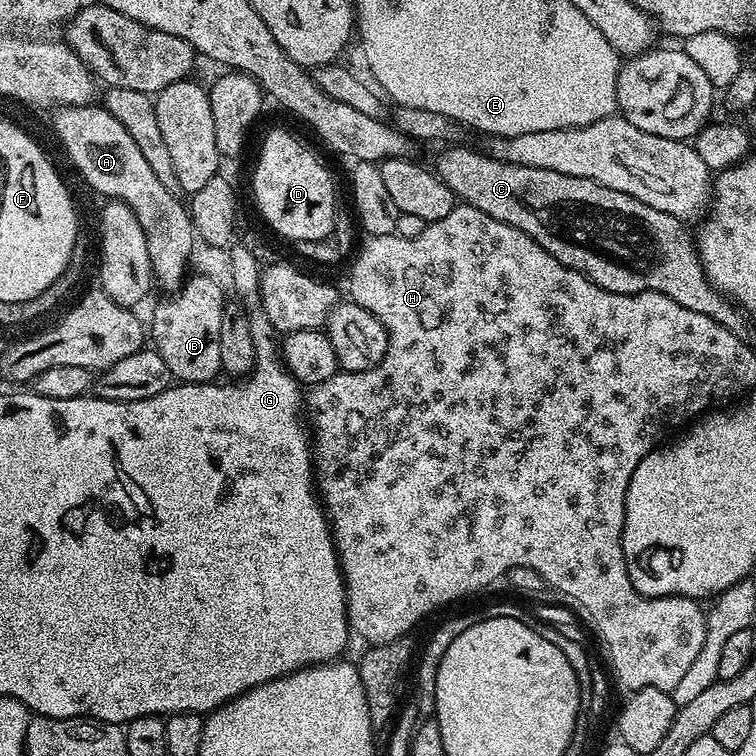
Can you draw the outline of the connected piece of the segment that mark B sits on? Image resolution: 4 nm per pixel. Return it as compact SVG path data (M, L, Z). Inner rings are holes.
M189 275L184 283L171 293L156 309L152 312L152 324L150 320L150 340L154 345L156 352L162 354L162 362L170 370L170 374L179 383L199 384L208 386L213 383L216 375L221 375L222 353L218 346L218 330L222 330L222 314L226 297L220 289L220 284L216 280L211 280L208 276Z

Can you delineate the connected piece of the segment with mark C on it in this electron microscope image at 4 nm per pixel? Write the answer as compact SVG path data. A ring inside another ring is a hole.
M460 146L445 147L448 149L437 158L436 164L434 163L434 171L448 189L455 194L457 201L469 204L472 208L482 210L482 214L490 214L490 218L498 218L498 222L506 222L510 226L522 230L527 236L534 238L534 242L538 242L551 256L558 258L558 262L562 262L567 268L578 270L587 280L593 280L595 284L602 286L606 290L610 290L614 294L638 294L639 292L666 294L674 302L678 302L678 306L686 306L686 310L694 310L698 314L706 314L710 318L714 318L714 322L726 326L726 330L737 334L743 333L744 324L746 325L744 313L704 277L704 271L700 269L700 254L696 251L693 233L691 231L687 232L684 229L687 227L677 216L671 216L662 210L654 210L654 206L646 206L646 202L638 202L630 194L622 194L618 190L610 190L590 178L574 178L570 174L558 174L558 170L538 170L538 166L508 164L504 160L495 160L487 154L474 152L470 148L456 147Z

